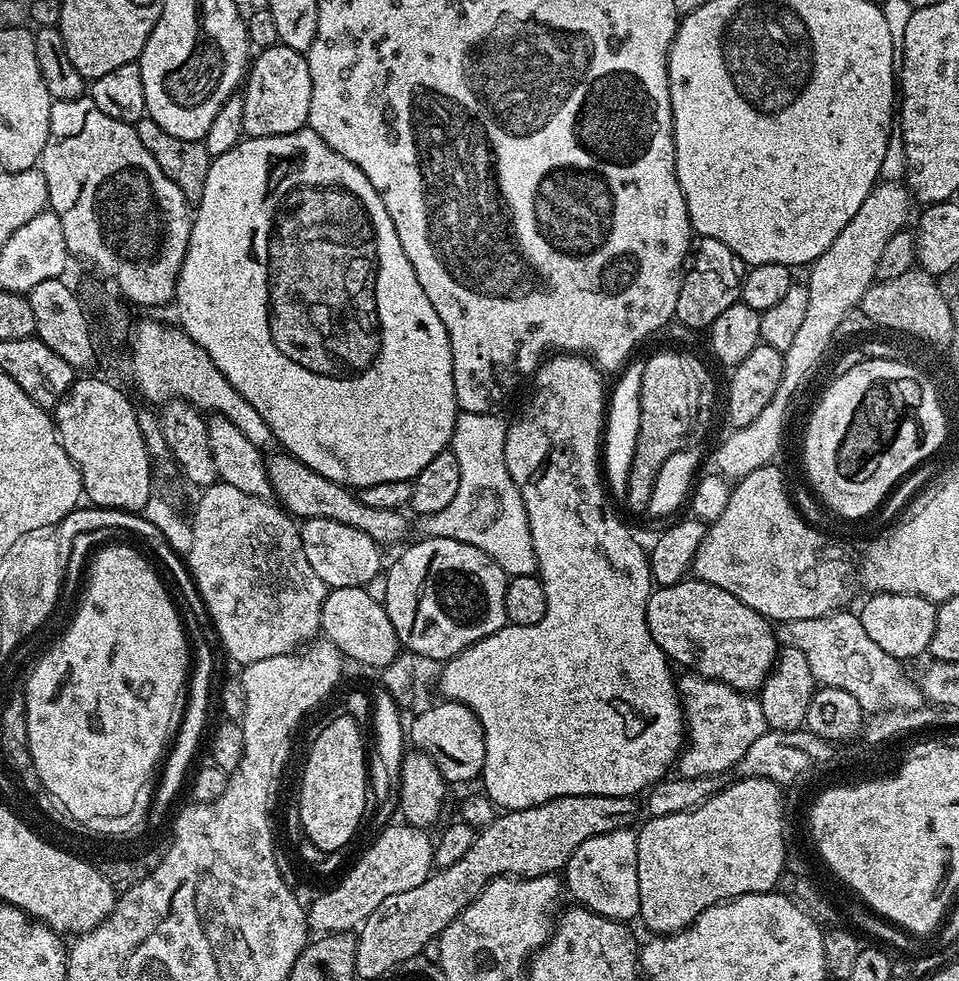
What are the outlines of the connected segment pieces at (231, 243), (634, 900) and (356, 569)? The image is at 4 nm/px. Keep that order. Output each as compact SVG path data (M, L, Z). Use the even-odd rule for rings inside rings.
M307 126L281 136L250 136L226 150L226 154L212 157L206 190L202 190L200 203L194 208L190 242L176 283L175 308L175 319L183 335L198 342L214 358L214 366L226 374L226 382L262 414L262 422L270 426L273 441L330 482L359 490L378 482L413 481L434 454L451 445L458 405L446 326L442 326L438 310L430 306L426 290L418 283L418 274L414 274L414 266L410 266L410 258L406 258L402 242L398 242L398 230L394 230L394 222L390 222L378 190L370 186L370 178L350 158L342 158L338 150L330 150Z
M632 828L610 830L610 834L594 834L594 838L586 838L574 854L570 854L567 864L562 869L562 884L573 896L575 903L581 908L588 908L594 914L605 916L621 922L635 921L640 915L640 899L638 898L638 842L636 832Z
M316 518L301 523L300 537L314 574L317 574L329 589L365 587L374 576L381 573L381 549L364 531L346 526L345 523Z

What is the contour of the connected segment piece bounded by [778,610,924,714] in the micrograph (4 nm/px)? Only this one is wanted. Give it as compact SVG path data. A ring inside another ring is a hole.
M841 610L822 618L798 618L787 621L778 636L787 647L802 650L817 685L846 690L858 702L861 713L904 711L923 705L919 685L906 674L905 665L881 650L866 634L855 611Z

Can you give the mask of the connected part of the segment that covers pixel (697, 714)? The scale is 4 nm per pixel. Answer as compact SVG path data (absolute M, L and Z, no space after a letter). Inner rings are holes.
M685 671L676 682L676 690L680 694L680 706L684 709L684 726L686 729L686 743L678 757L678 772L680 776L686 778L702 778L703 776L719 777L720 772L732 772L738 762L742 762L742 754L746 754L746 750L750 750L750 746L754 746L754 742L758 742L758 738L762 738L762 734L769 731L768 723L766 722L766 714L762 714L762 706L759 699L755 695L747 692L740 692L736 688L726 686L717 680L711 680L705 676L700 676L696 672Z

